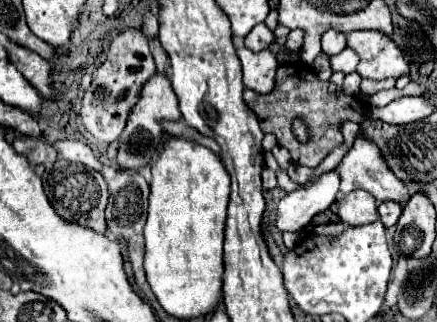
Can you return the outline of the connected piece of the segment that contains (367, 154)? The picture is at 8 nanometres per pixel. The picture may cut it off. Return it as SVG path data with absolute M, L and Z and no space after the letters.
M359 130L355 136L355 142L353 142L353 148L347 152L347 156L341 160L341 164L335 168L335 172L339 172L339 176L341 176L341 192L347 194L351 190L361 188L361 190L367 190L369 194L373 194L375 200L379 200L379 202L383 202L383 200L395 200L395 202L407 200L409 198L407 188L387 166L385 158L381 156L379 146L363 136L365 134Z

